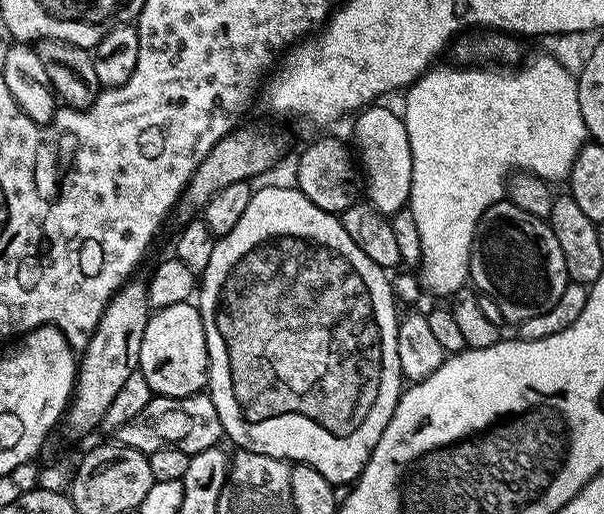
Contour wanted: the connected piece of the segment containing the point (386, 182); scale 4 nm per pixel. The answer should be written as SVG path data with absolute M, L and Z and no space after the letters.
M372 104L354 116L353 151L363 179L366 200L378 212L391 217L407 204L411 185L411 147L404 118L383 104Z

